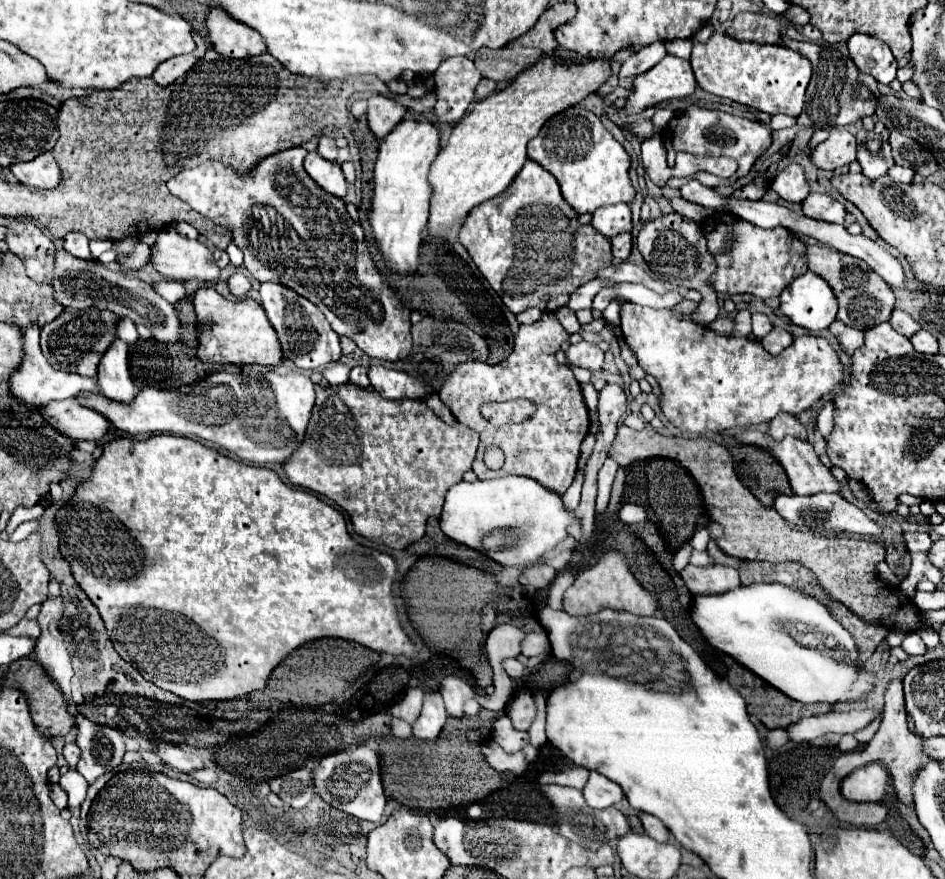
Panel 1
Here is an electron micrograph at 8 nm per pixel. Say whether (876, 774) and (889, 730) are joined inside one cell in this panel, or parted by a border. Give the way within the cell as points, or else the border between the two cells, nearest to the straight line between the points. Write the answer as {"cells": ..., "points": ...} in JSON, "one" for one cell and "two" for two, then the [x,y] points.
{"cells":"two","points":[[841,782],[856,769],[873,762],[879,762],[884,764],[891,773],[893,795]]}

